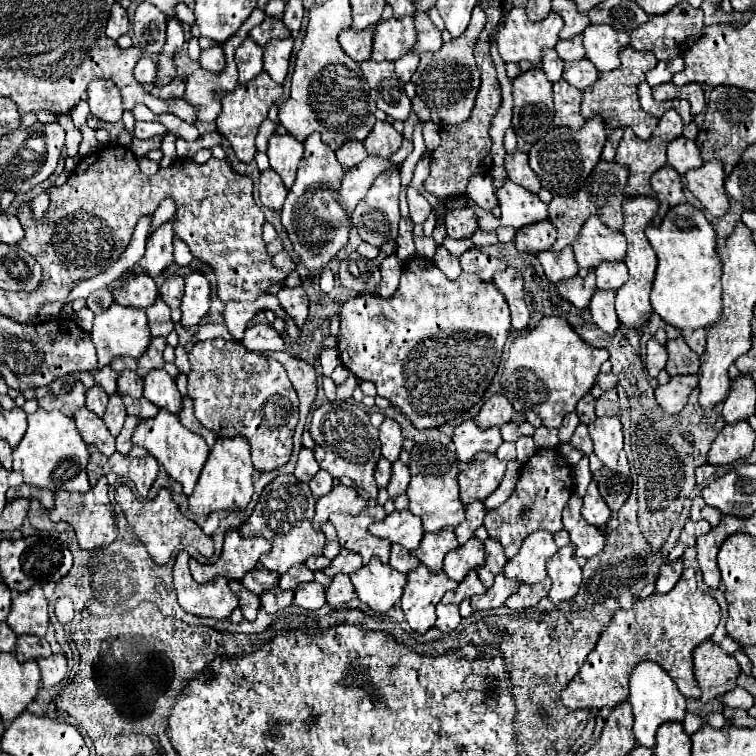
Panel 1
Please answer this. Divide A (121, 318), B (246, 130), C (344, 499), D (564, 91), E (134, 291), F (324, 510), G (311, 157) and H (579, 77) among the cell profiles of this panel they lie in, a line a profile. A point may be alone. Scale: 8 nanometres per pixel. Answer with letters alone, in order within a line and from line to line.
A
B
C F
D
E
G
H

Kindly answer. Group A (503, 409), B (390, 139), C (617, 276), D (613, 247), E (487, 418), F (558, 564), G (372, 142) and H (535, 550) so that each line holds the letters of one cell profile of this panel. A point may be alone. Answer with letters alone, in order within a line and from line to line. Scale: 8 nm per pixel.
A E
B G
C
D
F
H

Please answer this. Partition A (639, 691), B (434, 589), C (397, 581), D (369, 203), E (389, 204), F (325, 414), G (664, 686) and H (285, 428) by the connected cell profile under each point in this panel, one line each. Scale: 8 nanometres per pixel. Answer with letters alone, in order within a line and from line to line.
A G
B
C
D E
F
H

